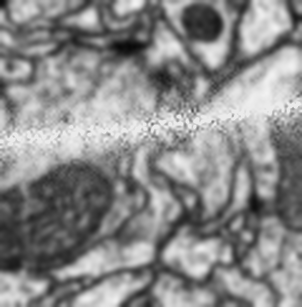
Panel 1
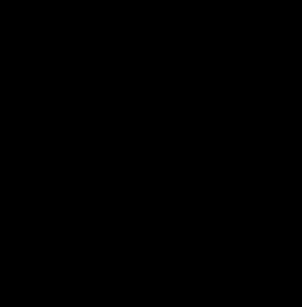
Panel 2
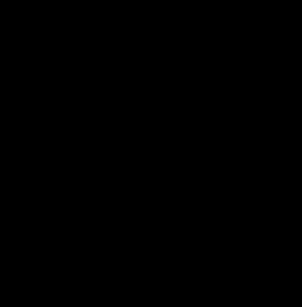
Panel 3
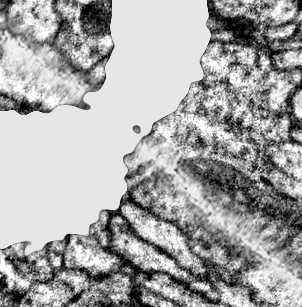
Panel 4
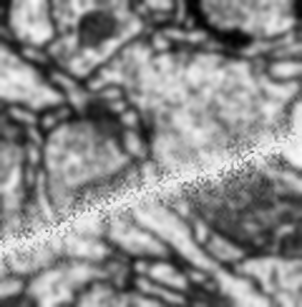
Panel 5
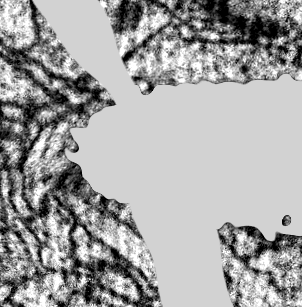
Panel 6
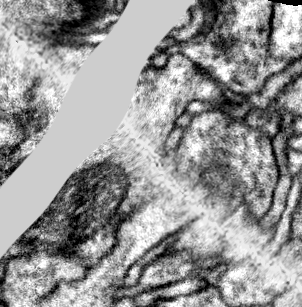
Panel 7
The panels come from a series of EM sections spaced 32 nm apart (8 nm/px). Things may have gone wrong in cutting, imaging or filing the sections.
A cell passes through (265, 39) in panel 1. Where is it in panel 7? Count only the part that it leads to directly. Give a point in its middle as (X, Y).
(292, 17)

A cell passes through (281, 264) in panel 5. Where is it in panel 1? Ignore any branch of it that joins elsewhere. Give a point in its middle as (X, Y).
(8, 290)

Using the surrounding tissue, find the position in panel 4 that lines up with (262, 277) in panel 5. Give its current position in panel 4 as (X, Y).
(260, 285)

